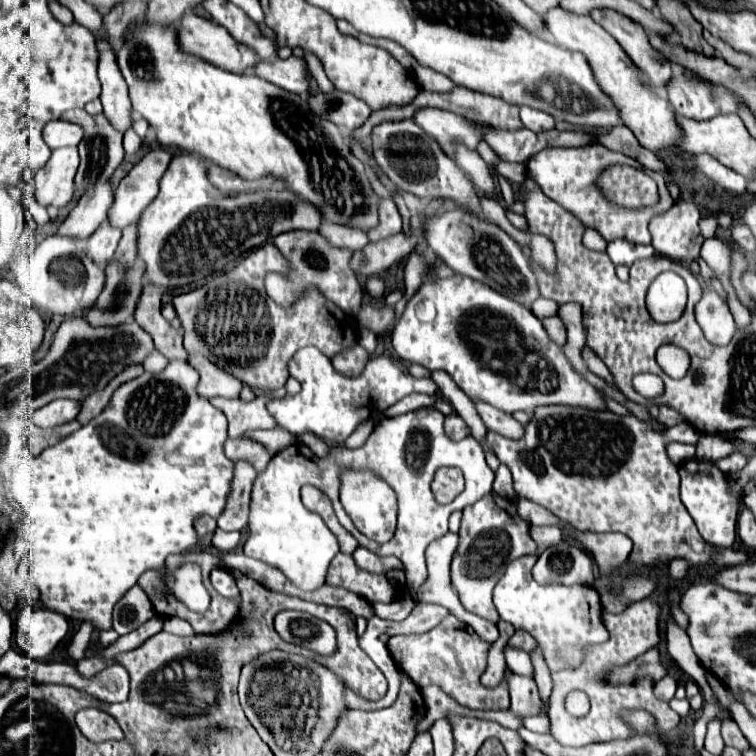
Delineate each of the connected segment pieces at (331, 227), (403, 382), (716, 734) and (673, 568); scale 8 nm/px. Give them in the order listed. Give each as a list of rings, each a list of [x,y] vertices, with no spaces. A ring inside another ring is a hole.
[[[325,222],[319,228],[319,234],[327,236],[327,240],[331,240],[331,244],[351,248],[351,250],[359,250],[369,242],[367,232],[363,232],[359,228],[347,228],[341,224],[331,224],[331,222]]]
[[[307,346],[291,358],[289,372],[301,382],[301,392],[295,396],[287,394],[285,398],[279,400],[269,400],[267,402],[269,414],[275,418],[277,426],[285,428],[295,436],[311,432],[323,438],[327,444],[337,444],[337,446],[341,446],[361,422],[377,418],[381,412],[385,412],[389,406],[393,406],[407,394],[437,392],[437,386],[431,378],[411,376],[401,364],[401,360],[385,354],[369,356],[365,370],[359,376],[347,376],[337,372],[331,360],[323,356],[317,348]]]
[[[719,720],[709,722],[707,738],[705,738],[705,748],[709,748],[709,750],[719,750],[721,748],[721,732],[719,732],[719,728],[721,728]]]
[[[671,560],[669,562],[669,572],[671,572],[671,580],[673,582],[681,582],[683,576],[687,574],[687,570],[689,570],[687,560]]]

